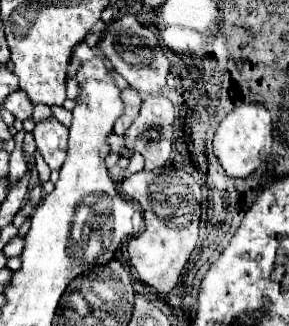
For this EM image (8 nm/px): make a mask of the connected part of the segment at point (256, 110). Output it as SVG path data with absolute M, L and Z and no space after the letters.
M242 103L230 111L216 129L214 155L230 177L248 177L272 149L272 117L262 103Z

